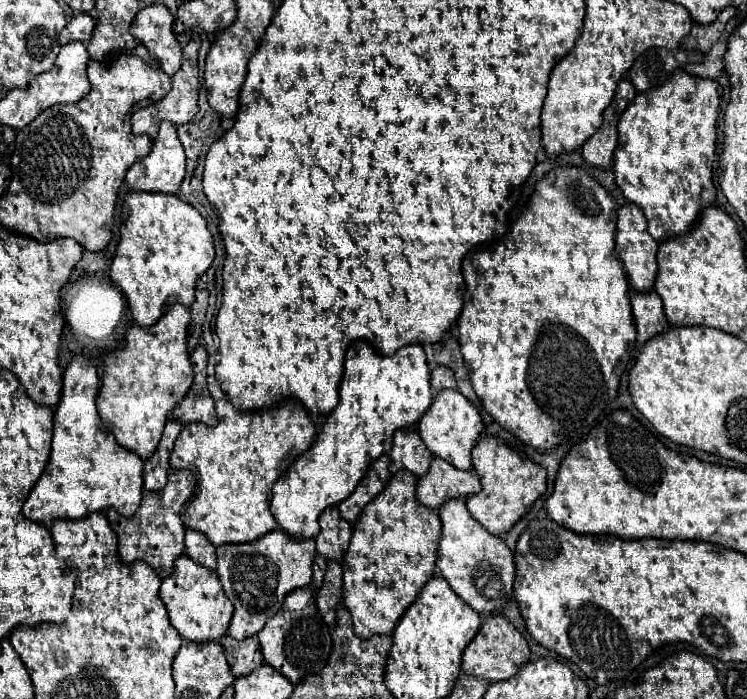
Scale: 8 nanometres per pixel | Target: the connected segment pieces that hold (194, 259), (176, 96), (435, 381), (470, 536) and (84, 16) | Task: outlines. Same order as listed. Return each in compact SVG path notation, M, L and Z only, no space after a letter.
M130 191L126 207L128 217L120 227L110 279L128 299L134 321L148 327L164 315L168 305L192 305L196 281L214 261L214 245L198 209L176 195Z
M194 33L184 47L180 71L172 75L170 93L152 105L152 117L156 121L168 119L174 125L182 125L198 113L198 49L200 37Z
M440 365L432 371L432 387L434 391L442 391L442 389L456 389L456 379L454 379L454 371L446 365Z
M460 497L440 505L438 515L442 521L442 535L436 555L436 571L450 583L456 595L460 595L480 615L502 609L502 605L512 599L514 583L514 555L506 541L498 535L488 533L468 513L466 503Z
M80 13L80 15L74 15L68 25L64 27L64 31L60 33L60 41L62 43L68 43L68 41L82 41L82 43L88 43L90 37L92 37L92 31L94 31L94 23L96 19L88 13Z

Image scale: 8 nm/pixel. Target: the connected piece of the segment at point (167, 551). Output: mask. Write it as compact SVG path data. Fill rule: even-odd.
M180 469L170 475L170 481L164 489L144 491L140 509L134 513L134 517L122 517L120 513L116 513L116 509L108 509L108 521L118 535L120 559L126 563L146 561L148 565L152 565L152 569L156 569L160 577L172 573L176 557L184 553L184 525L180 521L180 509L194 497L194 493L196 475L188 469Z

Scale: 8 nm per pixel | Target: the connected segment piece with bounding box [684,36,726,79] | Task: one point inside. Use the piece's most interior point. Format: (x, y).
(711, 67)

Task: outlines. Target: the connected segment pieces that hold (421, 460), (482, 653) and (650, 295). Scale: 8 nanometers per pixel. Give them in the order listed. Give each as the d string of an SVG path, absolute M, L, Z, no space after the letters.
M416 427L398 429L394 433L392 451L390 451L390 473L408 469L416 477L422 477L426 475L430 463L432 463L432 453L424 445Z
M488 615L482 619L482 625L470 645L462 655L462 671L474 677L482 677L486 681L502 681L512 677L520 665L528 663L530 649L520 631L502 615Z
M634 291L630 303L632 303L632 317L638 329L636 341L642 347L650 337L662 333L668 327L668 321L664 317L662 301L654 291L646 291L646 293Z

